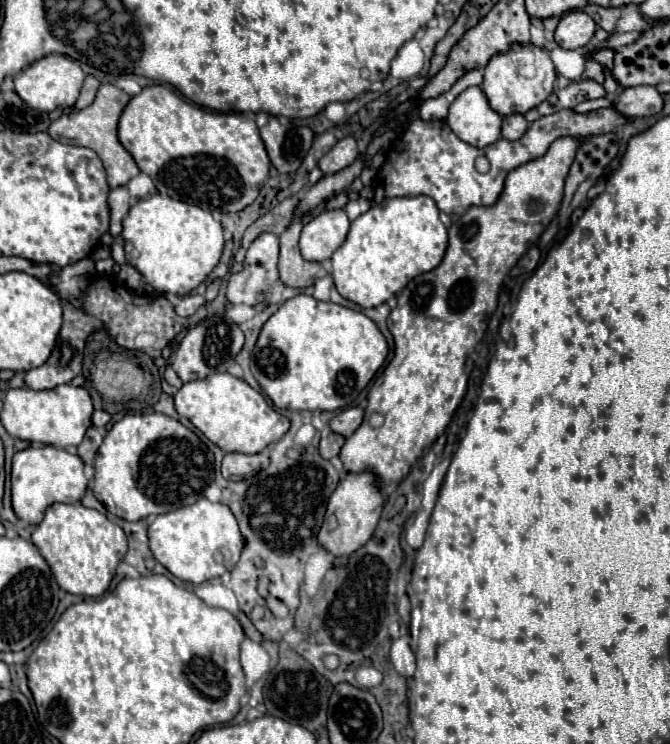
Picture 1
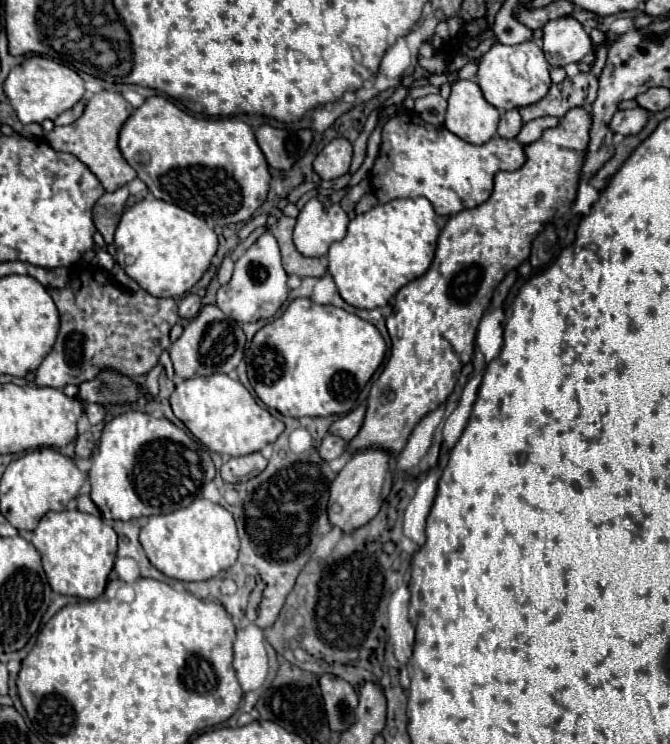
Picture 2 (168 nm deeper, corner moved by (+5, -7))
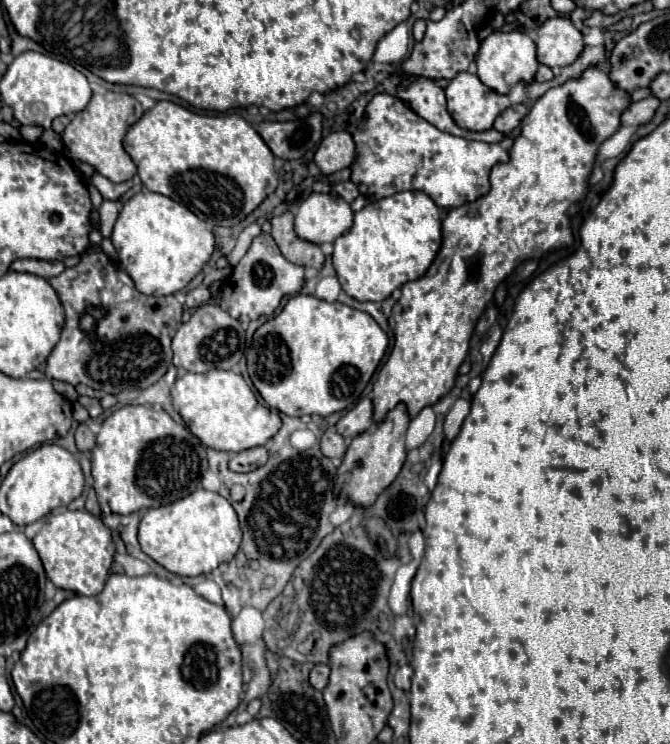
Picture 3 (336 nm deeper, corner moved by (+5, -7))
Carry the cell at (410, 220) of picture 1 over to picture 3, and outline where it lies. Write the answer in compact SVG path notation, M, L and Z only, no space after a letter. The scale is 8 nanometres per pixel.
M399 192L389 198L373 200L363 210L355 212L355 222L349 232L335 240L333 266L343 290L355 300L385 300L395 288L421 278L441 248L441 216L435 202L425 192Z

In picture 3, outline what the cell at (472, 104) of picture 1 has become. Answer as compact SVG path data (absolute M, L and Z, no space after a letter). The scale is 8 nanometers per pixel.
M459 72L445 88L447 110L457 126L483 132L493 128L495 118L511 106L507 94L485 86L475 72Z

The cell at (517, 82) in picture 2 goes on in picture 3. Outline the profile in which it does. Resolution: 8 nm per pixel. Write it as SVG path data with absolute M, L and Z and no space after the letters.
M491 32L479 48L477 54L477 76L483 84L497 90L499 94L509 94L509 90L519 84L521 80L533 82L537 72L537 56L535 56L535 42L525 32Z

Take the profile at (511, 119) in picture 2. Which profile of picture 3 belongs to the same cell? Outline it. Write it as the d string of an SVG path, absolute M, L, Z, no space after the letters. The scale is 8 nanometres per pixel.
M525 104L509 106L507 110L503 110L503 112L497 116L493 128L495 128L497 132L511 134L511 132L521 124L521 120L525 118L525 114L527 114L527 106L525 106Z

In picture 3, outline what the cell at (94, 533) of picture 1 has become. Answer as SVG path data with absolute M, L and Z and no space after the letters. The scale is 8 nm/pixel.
M85 509L61 510L63 514L51 514L43 528L33 538L33 544L41 556L45 572L49 580L63 590L71 590L83 596L97 596L107 578L109 568L115 556L115 544L111 538L111 530L101 522L101 518L93 516Z

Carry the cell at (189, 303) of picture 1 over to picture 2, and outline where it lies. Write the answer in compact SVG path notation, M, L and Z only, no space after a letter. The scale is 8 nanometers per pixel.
M189 294L179 302L179 318L193 320L201 310L201 298L197 294Z

